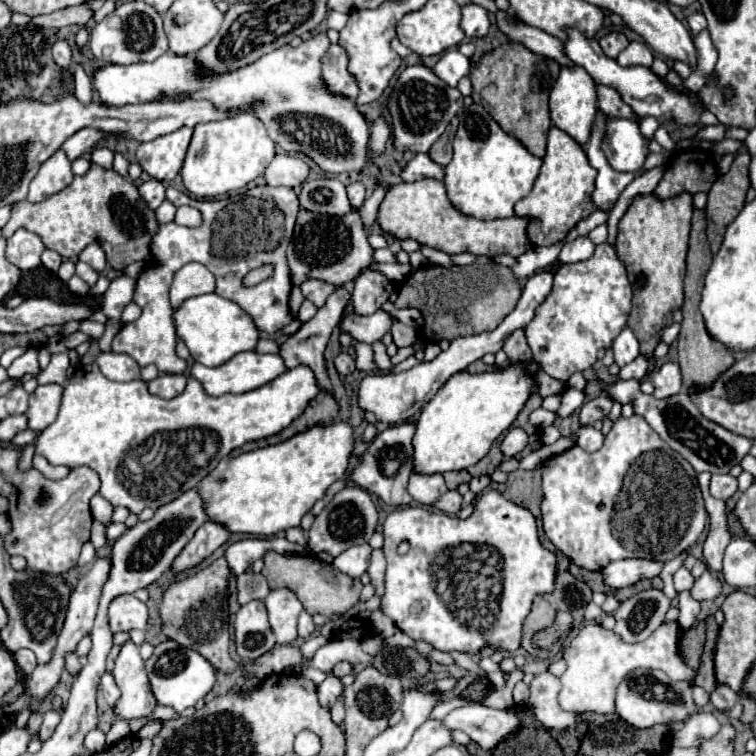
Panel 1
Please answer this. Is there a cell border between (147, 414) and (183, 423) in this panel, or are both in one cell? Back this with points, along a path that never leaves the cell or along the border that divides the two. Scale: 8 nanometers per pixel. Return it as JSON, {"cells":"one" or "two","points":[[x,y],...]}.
{"cells":"one","points":[[165,415]]}

